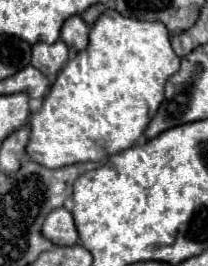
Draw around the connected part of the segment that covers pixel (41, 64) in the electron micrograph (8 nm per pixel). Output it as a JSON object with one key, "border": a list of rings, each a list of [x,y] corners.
{"border":[[[56,41],[52,45],[36,43],[32,47],[32,65],[42,71],[50,81],[56,79],[62,65],[68,61],[68,47],[64,41]]]}

